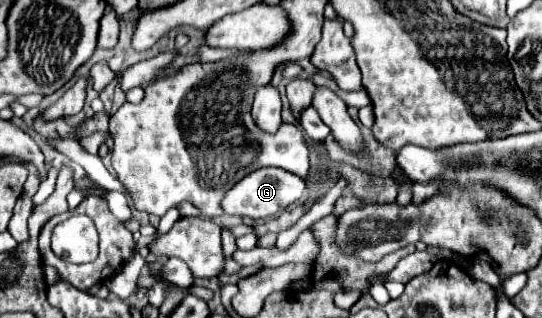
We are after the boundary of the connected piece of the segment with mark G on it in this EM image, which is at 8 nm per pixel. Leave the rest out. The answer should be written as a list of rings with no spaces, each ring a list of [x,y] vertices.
[[[261,168],[245,176],[241,182],[235,184],[223,198],[223,210],[227,214],[237,214],[237,216],[249,216],[253,220],[261,218],[271,218],[283,208],[291,206],[301,198],[301,192],[305,188],[305,180],[301,176],[295,176],[293,172],[287,172],[283,168]]]

